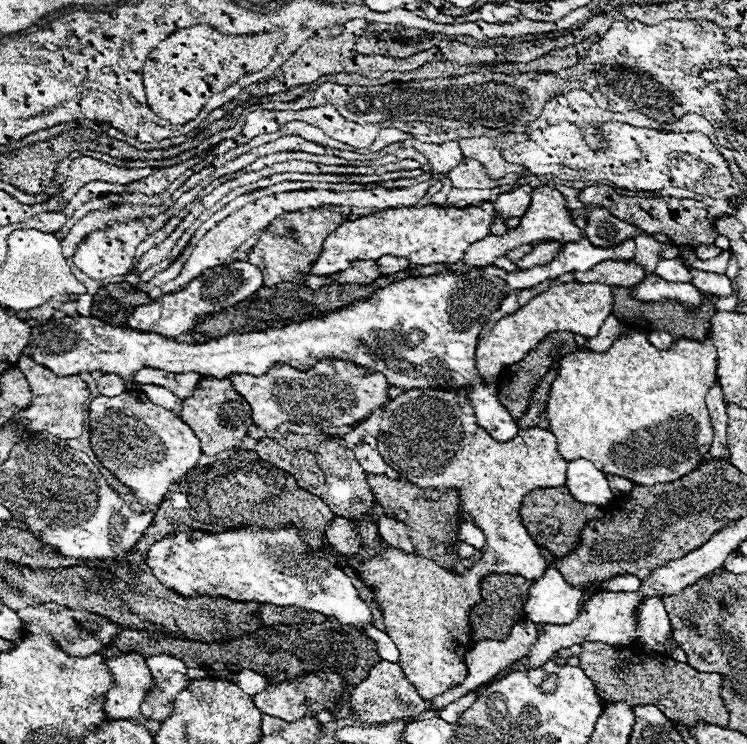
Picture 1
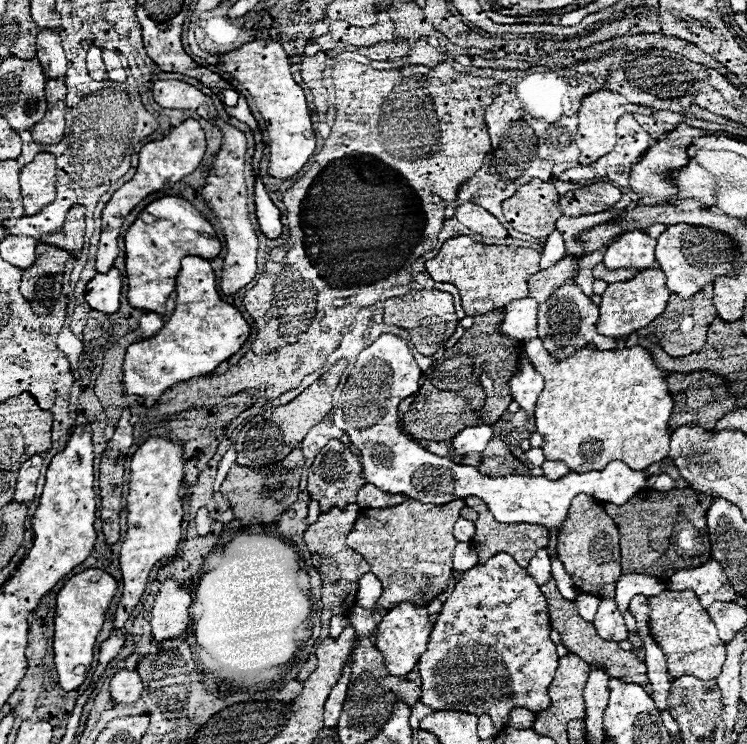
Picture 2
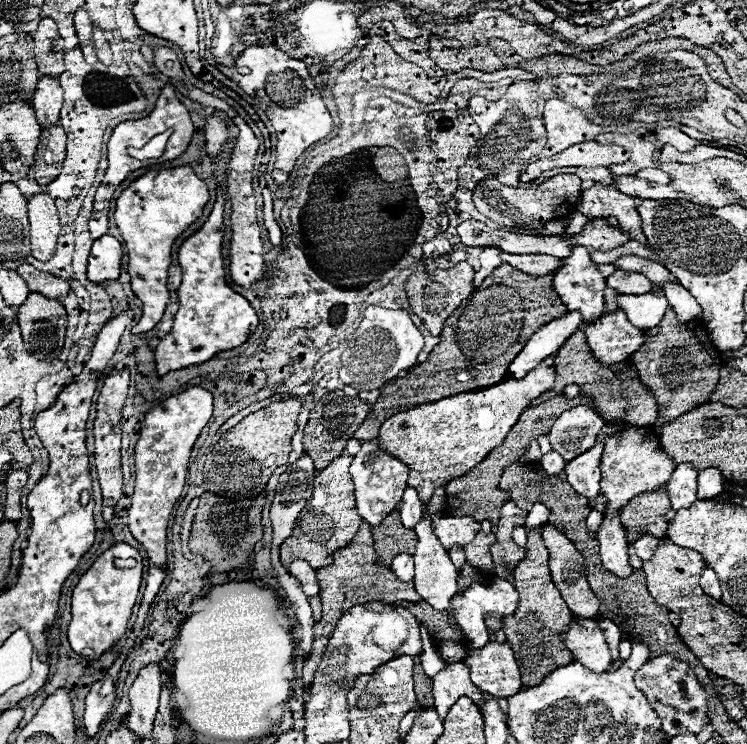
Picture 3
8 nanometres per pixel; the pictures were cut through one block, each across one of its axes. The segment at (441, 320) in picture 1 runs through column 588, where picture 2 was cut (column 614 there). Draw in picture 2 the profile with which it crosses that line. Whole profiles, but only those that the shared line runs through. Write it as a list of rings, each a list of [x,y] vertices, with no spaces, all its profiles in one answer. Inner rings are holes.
[[[628,232],[608,246],[604,264],[616,268],[652,268],[656,240],[644,232]]]

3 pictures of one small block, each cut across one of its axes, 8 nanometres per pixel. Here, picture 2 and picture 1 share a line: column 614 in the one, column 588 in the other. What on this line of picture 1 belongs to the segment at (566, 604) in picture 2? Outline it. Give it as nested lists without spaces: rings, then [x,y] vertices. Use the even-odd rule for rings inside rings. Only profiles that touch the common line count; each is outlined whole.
[[[584,642],[580,652],[580,668],[584,674],[594,682],[598,694],[606,702],[626,702],[630,706],[638,704],[652,704],[658,706],[664,716],[668,716],[672,722],[680,722],[686,728],[694,726],[696,722],[716,724],[716,726],[728,726],[728,710],[720,698],[720,686],[722,678],[714,674],[702,674],[694,668],[690,668],[686,662],[676,662],[666,656],[644,656],[636,644],[632,646],[608,646],[602,642]],[[626,660],[632,664],[628,672],[616,672],[614,666]]]

